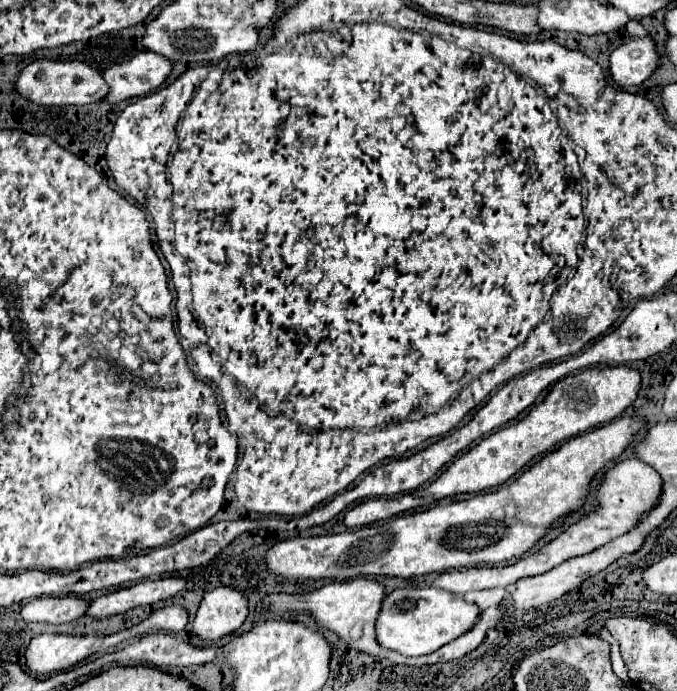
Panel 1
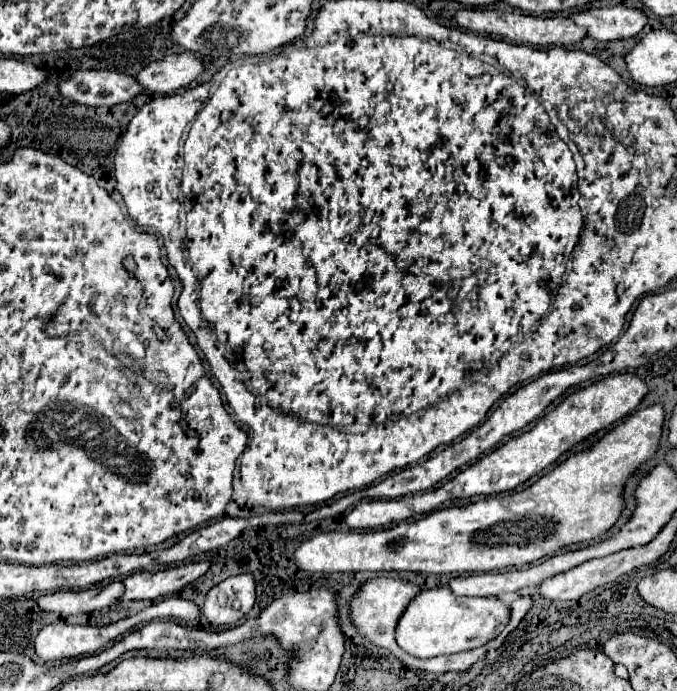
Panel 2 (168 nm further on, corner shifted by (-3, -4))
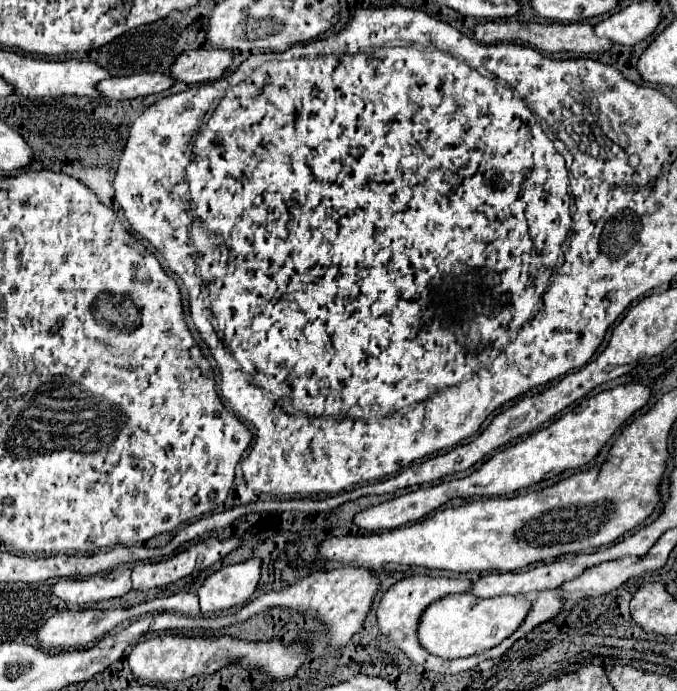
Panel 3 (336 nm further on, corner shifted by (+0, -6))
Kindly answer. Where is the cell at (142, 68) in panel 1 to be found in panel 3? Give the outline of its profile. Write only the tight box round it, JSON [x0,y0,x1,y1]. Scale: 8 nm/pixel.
[168,49,234,85]

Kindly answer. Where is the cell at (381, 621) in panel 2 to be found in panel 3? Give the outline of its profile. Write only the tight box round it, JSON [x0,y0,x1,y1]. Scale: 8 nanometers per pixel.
[378,577,474,673]

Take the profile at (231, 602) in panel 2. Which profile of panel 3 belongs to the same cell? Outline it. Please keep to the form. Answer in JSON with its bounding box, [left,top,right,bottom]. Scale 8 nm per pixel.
[198,559,260,615]

